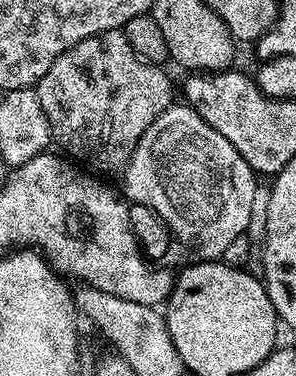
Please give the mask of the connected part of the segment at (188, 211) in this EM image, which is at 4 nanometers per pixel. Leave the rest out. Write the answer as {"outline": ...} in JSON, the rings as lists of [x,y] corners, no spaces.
{"outline":[[[173,105],[166,108],[156,118],[154,125],[142,133],[138,145],[134,149],[132,159],[122,172],[124,178],[123,194],[132,203],[150,205],[154,213],[168,226],[175,242],[189,247],[200,261],[216,261],[225,253],[227,247],[234,242],[234,237],[245,234],[250,225],[250,211],[253,208],[254,191],[258,186],[258,176],[244,158],[192,107]]]}

